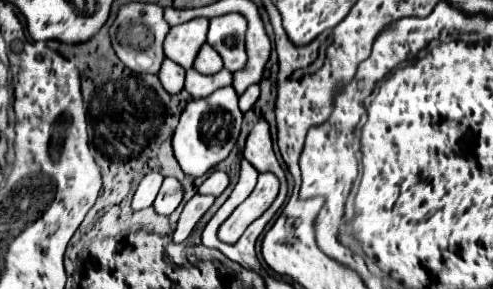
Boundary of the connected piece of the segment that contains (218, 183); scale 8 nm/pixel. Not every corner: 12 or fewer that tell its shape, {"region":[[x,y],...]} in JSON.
{"region":[[213,173],[197,187],[199,195],[221,195],[229,185],[227,173]]}

